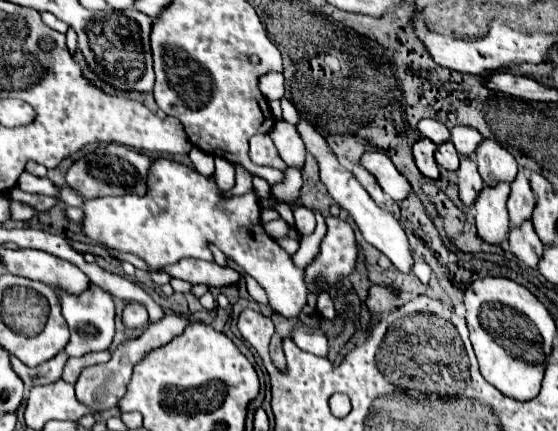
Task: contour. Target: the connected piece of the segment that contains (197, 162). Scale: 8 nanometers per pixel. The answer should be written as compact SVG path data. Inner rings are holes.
M193 148L193 150L189 152L189 158L191 158L195 170L201 172L203 176L211 176L211 174L214 174L215 166L213 155L207 152L201 152L199 148Z

